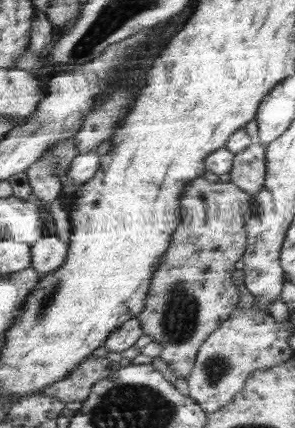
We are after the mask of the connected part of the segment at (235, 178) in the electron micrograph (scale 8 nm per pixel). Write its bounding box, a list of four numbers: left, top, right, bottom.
[231,140,268,195]

